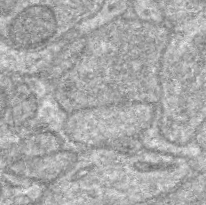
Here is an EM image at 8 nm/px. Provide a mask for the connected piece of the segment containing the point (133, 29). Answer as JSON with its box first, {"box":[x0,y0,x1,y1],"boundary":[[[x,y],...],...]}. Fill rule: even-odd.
{"box":[55,18,171,114],"boundary":[[[116,18],[86,36],[86,45],[74,66],[57,79],[55,98],[68,114],[80,109],[117,105],[122,103],[148,103],[156,105],[161,98],[159,71],[162,54],[168,44],[171,26],[152,24],[142,20]]]}

